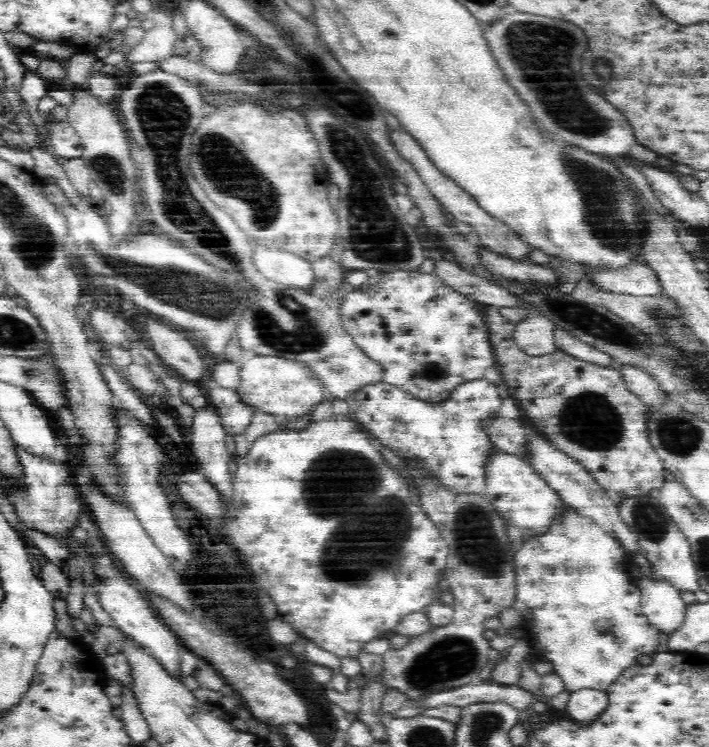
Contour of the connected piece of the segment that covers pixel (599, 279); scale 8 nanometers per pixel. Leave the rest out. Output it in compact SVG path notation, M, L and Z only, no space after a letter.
M632 259L626 267L618 271L589 272L591 282L614 294L632 296L652 296L662 292L658 275L640 259Z

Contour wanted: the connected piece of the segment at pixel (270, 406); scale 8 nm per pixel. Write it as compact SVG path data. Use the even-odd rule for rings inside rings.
M254 355L240 365L240 388L236 388L236 392L252 409L260 409L274 416L284 417L303 417L315 410L316 404L321 404L325 400L324 383L306 363L269 355Z

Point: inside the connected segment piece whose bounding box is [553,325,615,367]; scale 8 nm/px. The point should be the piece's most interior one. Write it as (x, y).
(570, 345)

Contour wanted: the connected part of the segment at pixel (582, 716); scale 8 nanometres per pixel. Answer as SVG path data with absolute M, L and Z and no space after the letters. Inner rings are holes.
M582 688L582 690L576 690L569 694L565 710L572 718L577 719L577 722L589 725L591 719L598 718L598 714L602 714L607 703L608 697L605 691Z

